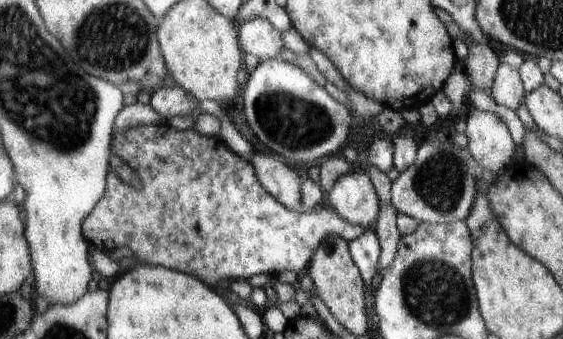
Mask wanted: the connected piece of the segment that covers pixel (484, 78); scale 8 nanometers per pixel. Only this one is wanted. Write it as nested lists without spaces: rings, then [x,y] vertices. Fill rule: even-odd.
[[[469,44],[469,54],[464,60],[469,83],[476,90],[490,90],[499,66],[496,53],[484,44]]]

